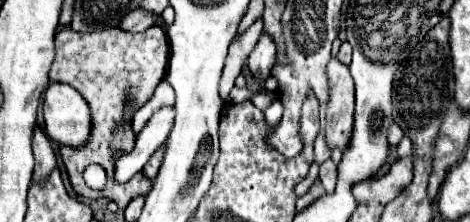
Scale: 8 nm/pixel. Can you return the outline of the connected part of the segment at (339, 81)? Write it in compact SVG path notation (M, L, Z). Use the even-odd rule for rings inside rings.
M332 58L328 64L330 78L330 102L326 112L326 142L330 148L346 150L348 134L352 132L352 114L354 114L354 80L348 66L338 58Z

